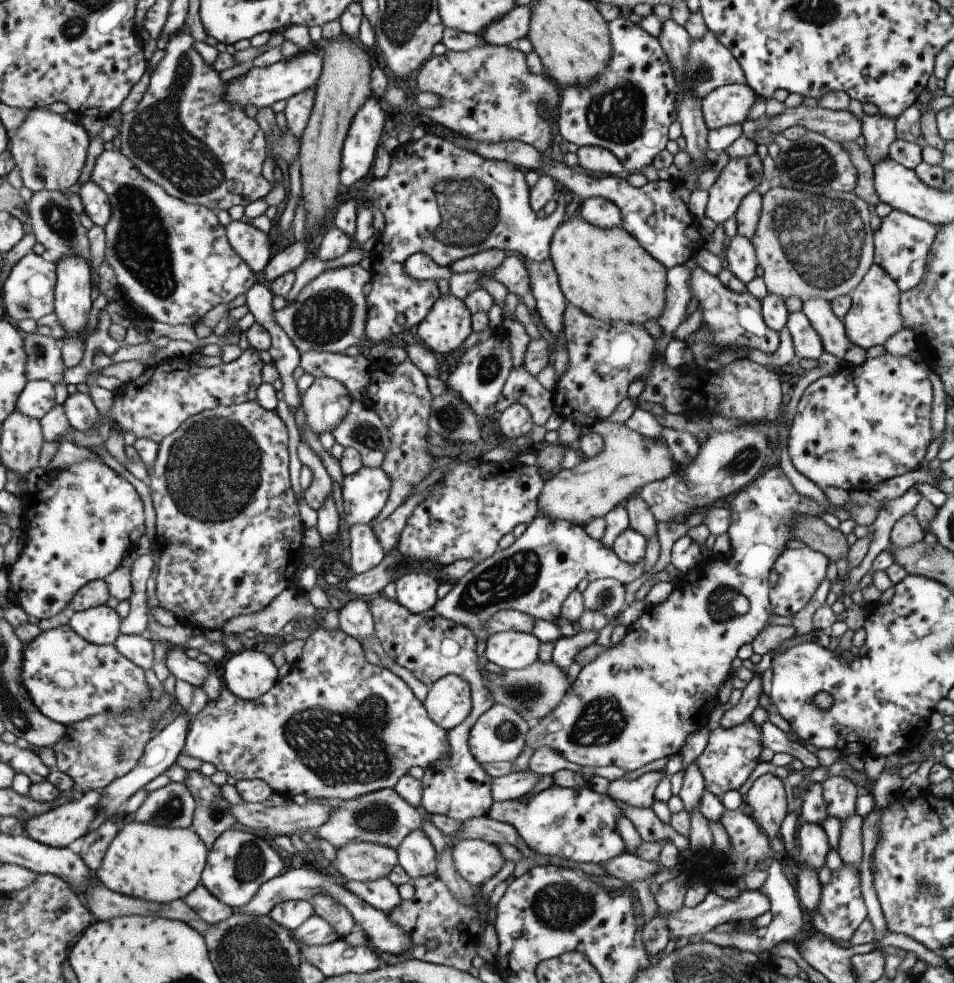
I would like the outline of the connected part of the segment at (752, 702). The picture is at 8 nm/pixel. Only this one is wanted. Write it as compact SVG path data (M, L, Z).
M762 674L760 676L753 676L750 683L743 689L740 702L726 710L723 718L720 720L720 726L724 729L735 728L747 722L747 719L750 719L754 710L759 706L758 699L763 691L761 676Z

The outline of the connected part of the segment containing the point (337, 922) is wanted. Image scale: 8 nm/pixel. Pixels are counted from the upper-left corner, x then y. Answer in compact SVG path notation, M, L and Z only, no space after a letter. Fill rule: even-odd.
M316 896L310 900L313 912L328 922L334 933L343 939L357 929L351 913L332 898Z

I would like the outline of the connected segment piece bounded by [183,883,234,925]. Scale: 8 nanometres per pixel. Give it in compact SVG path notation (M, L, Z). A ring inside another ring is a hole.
M201 883L183 900L201 920L210 925L219 924L234 914L230 906L215 898Z

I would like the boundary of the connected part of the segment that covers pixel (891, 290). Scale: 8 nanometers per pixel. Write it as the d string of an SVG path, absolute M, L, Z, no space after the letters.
M874 264L864 276L861 284L858 284L849 296L851 297L851 308L844 316L843 324L846 337L852 346L859 346L867 350L877 345L883 345L892 334L903 328L902 318L899 314L901 291L882 266Z

